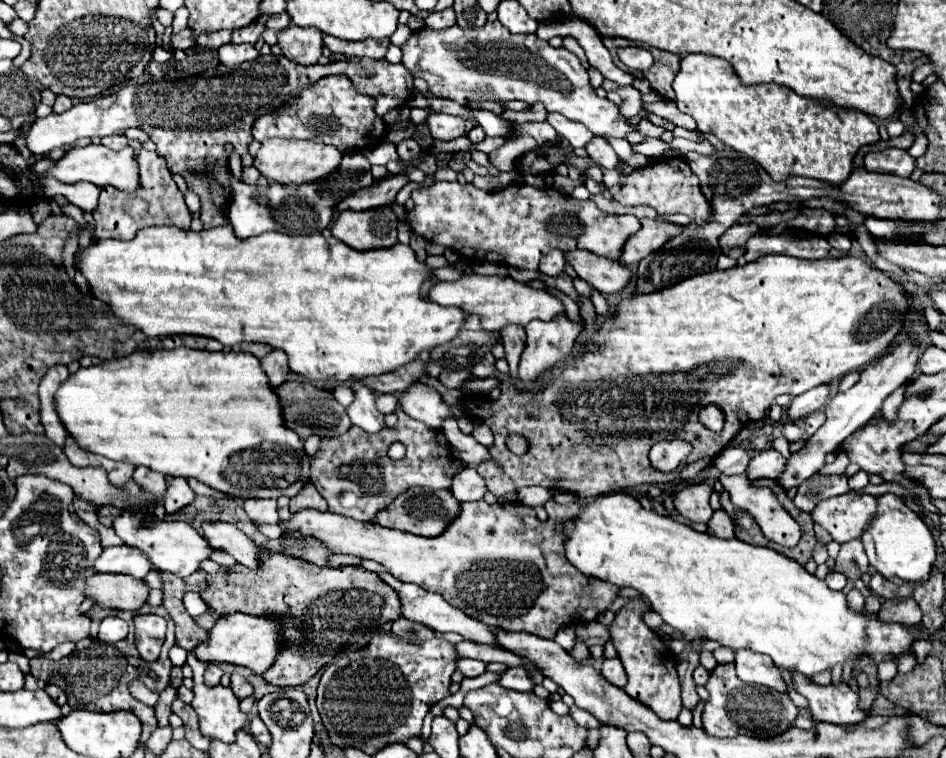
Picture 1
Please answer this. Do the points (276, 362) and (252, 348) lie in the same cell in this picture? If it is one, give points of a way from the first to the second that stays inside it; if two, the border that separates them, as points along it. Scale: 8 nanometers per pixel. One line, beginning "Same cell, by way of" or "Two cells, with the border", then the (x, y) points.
Two cells, with the border (260, 360), (262, 360), (266, 355), (268, 355), (268, 353), (271, 353), (273, 349)

